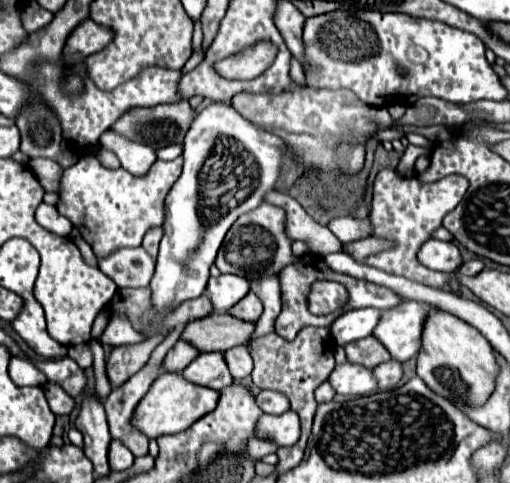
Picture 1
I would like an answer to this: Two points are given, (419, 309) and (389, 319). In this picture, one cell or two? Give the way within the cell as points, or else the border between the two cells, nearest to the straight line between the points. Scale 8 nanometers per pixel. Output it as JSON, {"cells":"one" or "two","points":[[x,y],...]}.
{"cells":"one","points":[[404,320]]}

